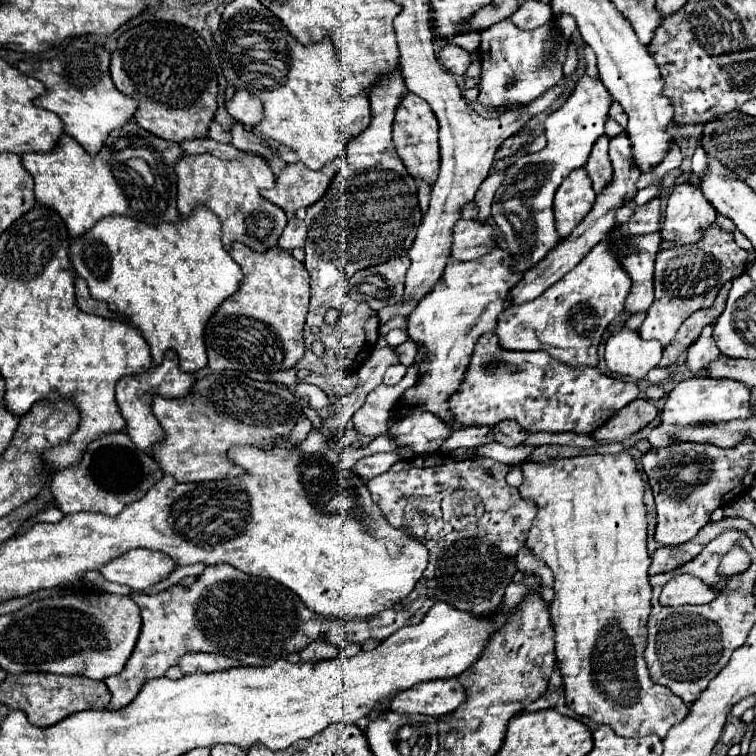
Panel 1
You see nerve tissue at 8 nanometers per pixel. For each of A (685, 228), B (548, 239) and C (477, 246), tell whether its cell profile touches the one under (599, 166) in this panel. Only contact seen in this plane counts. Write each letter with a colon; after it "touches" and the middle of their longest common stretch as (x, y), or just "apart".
A: apart
B: touches (591, 149)
C: apart

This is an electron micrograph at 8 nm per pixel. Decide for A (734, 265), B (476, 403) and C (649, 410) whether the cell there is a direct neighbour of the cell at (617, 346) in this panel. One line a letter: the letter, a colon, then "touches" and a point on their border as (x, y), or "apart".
A: touches (649, 339)
B: touches (630, 379)
C: apart

